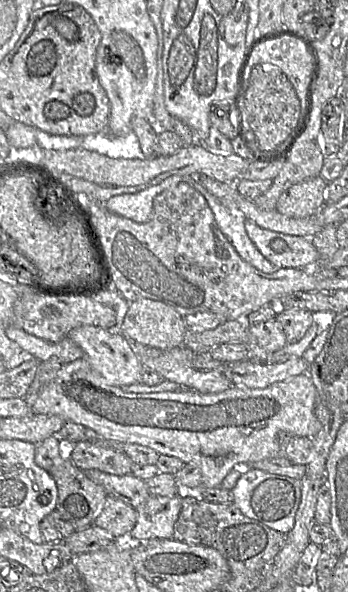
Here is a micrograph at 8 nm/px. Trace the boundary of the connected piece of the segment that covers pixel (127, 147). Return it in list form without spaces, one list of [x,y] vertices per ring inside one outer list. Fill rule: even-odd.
[[[108,130],[85,135],[79,148],[95,151],[111,158],[145,158],[134,131],[130,131],[125,136],[114,136]]]

